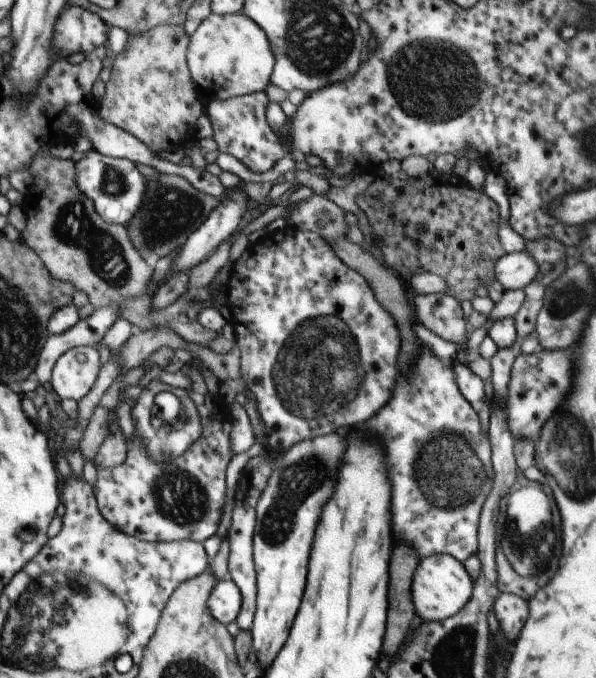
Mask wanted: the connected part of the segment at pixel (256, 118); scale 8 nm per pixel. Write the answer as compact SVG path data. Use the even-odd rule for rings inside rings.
M264 91L226 100L214 99L206 102L206 115L212 124L213 139L216 141L219 151L232 154L252 172L266 172L280 158L287 155L275 130L270 128L266 120L265 110L268 103Z

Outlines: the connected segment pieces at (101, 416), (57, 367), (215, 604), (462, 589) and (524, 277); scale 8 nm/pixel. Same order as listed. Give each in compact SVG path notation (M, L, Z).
M96 407L79 442L79 449L86 461L93 461L104 439L109 435L111 413L108 409Z
M90 345L67 350L53 366L51 386L61 399L79 401L98 383L100 354Z
M231 578L226 579L213 588L207 603L212 616L227 625L237 619L243 603L242 593Z
M446 553L420 560L412 579L412 604L416 621L443 621L454 616L470 600L473 580L464 563Z
M526 250L504 255L495 264L496 288L503 292L526 288L539 271L538 263Z

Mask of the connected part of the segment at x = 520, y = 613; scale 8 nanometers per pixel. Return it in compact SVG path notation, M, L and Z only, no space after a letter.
M500 593L493 610L504 634L516 638L528 618L528 602L514 593Z

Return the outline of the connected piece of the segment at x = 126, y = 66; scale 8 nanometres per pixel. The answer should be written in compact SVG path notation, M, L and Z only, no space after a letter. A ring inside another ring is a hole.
M169 24L155 26L141 35L129 35L123 50L114 55L107 93L100 104L102 118L133 134L156 154L185 150L190 143L188 138L195 138L196 120L203 114L205 102L196 94L187 65L189 38L183 25Z

